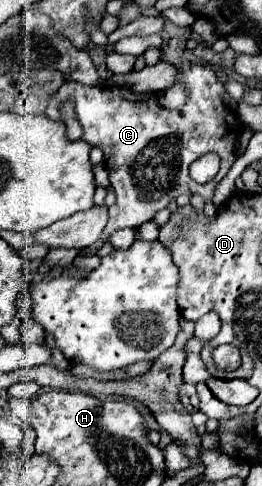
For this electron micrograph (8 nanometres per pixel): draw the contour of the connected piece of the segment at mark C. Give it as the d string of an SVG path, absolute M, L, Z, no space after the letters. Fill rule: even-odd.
M184 62L182 66L178 66L178 76L176 82L182 82L188 90L190 90L190 98L188 102L180 108L180 110L168 110L158 102L156 94L138 94L132 92L130 88L118 88L118 86L106 86L106 88L98 88L98 86L86 86L80 82L64 82L50 98L48 98L48 106L44 116L54 120L54 122L64 122L62 118L62 106L66 102L74 104L76 110L76 118L84 128L84 140L100 146L106 154L106 168L110 170L110 182L116 190L116 204L110 206L110 220L108 226L104 228L104 234L100 238L100 242L96 242L90 248L84 248L82 254L90 256L94 254L104 242L108 242L108 236L118 230L118 228L138 228L142 222L152 220L154 212L162 210L168 206L170 200L178 198L184 192L198 192L204 196L204 200L210 200L214 194L216 184L226 176L226 172L230 170L230 166L236 160L236 146L238 146L238 138L242 136L242 124L238 118L226 118L226 106L222 102L222 94L226 92L224 84L218 82L215 71L208 66L196 66L196 64L188 64ZM208 152L216 152L220 154L220 172L216 174L214 180L206 182L206 184L198 184L190 178L188 168L190 164L208 154Z

